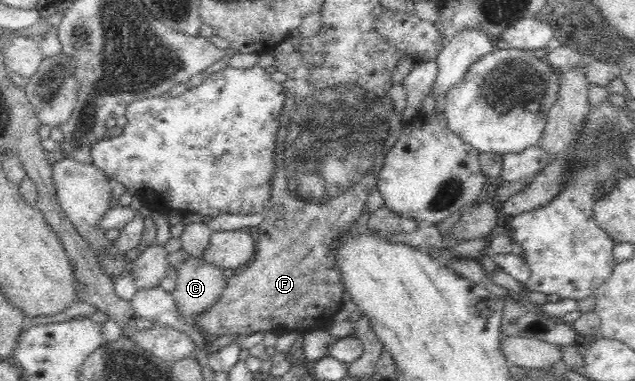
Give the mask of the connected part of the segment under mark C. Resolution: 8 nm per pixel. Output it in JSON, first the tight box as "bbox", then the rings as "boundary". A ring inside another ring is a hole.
{"bbox":[172,255,227,323],"boundary":[[[189,255],[177,265],[177,272],[172,297],[177,305],[177,311],[181,313],[185,322],[193,323],[199,313],[206,311],[221,296],[227,278],[223,275],[222,269],[193,255]]]}

